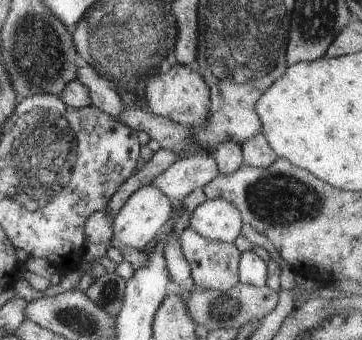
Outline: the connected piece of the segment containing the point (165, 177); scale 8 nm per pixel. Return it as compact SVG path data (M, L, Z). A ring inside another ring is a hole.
M206 154L188 156L176 160L170 167L167 167L153 182L149 185L158 186L162 193L165 193L170 199L172 205L180 206L182 200L197 187L203 188L212 178L219 174L217 161Z

